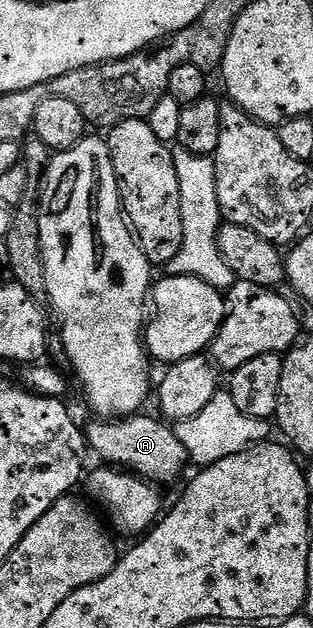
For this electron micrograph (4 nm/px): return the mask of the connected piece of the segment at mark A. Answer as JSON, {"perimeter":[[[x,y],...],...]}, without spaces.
{"perimeter":[[[136,413],[123,417],[95,417],[91,424],[86,424],[88,448],[104,464],[116,469],[126,469],[138,473],[156,484],[175,483],[189,467],[187,445],[183,442],[178,430],[162,418]]]}

